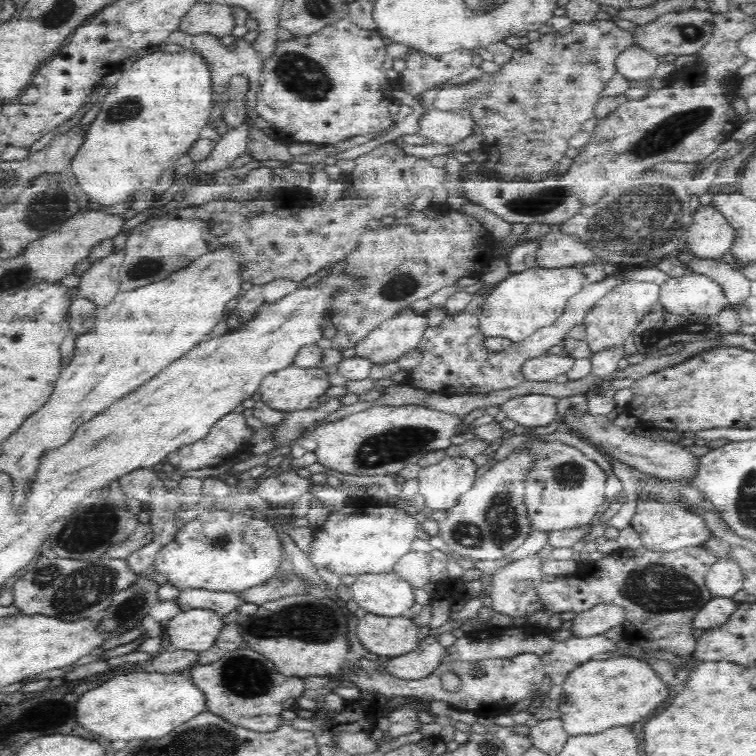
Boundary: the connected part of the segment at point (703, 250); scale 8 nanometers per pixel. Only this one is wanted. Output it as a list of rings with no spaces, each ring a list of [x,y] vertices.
[[[713,204],[700,206],[685,231],[686,251],[700,258],[718,258],[729,252],[734,228]]]

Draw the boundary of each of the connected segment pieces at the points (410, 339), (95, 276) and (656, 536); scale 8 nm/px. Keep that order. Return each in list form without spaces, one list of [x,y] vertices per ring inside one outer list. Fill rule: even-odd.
[[[400,311],[372,329],[355,346],[355,357],[370,360],[376,365],[395,362],[400,356],[416,349],[426,327],[428,321],[424,314]]]
[[[113,252],[95,263],[81,276],[76,296],[88,299],[97,307],[108,306],[121,291],[119,270],[124,260],[122,252]]]
[[[647,496],[639,497],[630,525],[641,538],[642,548],[650,552],[670,553],[680,551],[685,547],[698,547],[711,534],[700,516],[683,511],[676,505],[664,504]]]

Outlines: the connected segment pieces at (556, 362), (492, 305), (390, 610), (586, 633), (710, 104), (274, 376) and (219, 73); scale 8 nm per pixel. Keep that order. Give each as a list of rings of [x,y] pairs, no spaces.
[[[543,355],[524,362],[520,366],[520,372],[524,375],[524,381],[543,383],[558,379],[562,374],[569,371],[575,360],[571,357]]]
[[[579,266],[540,268],[508,275],[489,294],[480,308],[479,326],[486,336],[503,336],[517,343],[533,332],[555,323],[565,311],[571,296],[580,292],[585,278]]]
[[[392,573],[360,575],[349,587],[361,614],[405,616],[415,603],[410,583]]]
[[[602,604],[587,612],[578,613],[572,620],[570,633],[572,637],[589,639],[590,637],[604,635],[614,626],[623,624],[625,610],[616,606]]]
[[[729,8],[724,13],[713,14],[712,36],[704,45],[704,48],[697,54],[702,66],[707,69],[706,78],[690,78],[682,74],[674,84],[665,86],[660,90],[653,90],[642,100],[627,100],[620,105],[615,112],[606,115],[604,118],[596,117],[596,126],[592,130],[592,138],[586,146],[579,149],[579,154],[573,158],[574,162],[563,174],[550,174],[540,180],[522,179],[519,181],[500,181],[478,175],[464,181],[462,186],[464,197],[472,204],[494,212],[497,216],[510,223],[522,224],[548,224],[552,227],[564,223],[568,218],[575,216],[583,207],[590,203],[596,203],[604,195],[610,194],[614,184],[624,184],[638,174],[652,170],[657,164],[663,162],[696,163],[712,154],[720,144],[727,139],[740,125],[740,118],[734,114],[729,103],[730,94],[728,85],[735,81],[736,75],[728,75],[726,71],[738,69],[747,60],[738,49],[737,41],[754,30],[752,19],[741,8]]]
[[[288,366],[264,376],[255,397],[270,408],[288,413],[293,410],[308,409],[310,403],[324,394],[329,385],[327,373],[320,367],[298,368]]]
[[[176,29],[166,40],[166,44],[179,44],[185,49],[192,50],[194,53],[198,53],[206,67],[208,68],[211,88],[215,95],[216,108],[220,106],[220,94],[228,92],[230,80],[238,74],[246,73],[248,76],[256,76],[256,88],[258,89],[258,80],[260,81],[260,65],[258,55],[256,51],[248,45],[248,43],[242,39],[238,39],[239,43],[232,48],[226,47],[222,44],[219,37],[215,37],[209,34],[189,35],[180,29]]]

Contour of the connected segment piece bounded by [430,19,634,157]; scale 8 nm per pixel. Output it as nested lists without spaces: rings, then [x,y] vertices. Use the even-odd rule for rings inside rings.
[[[613,19],[609,21],[594,20],[590,22],[572,22],[561,30],[548,30],[545,34],[542,34],[539,39],[529,41],[528,44],[516,48],[514,52],[512,52],[512,56],[510,56],[511,60],[502,64],[498,72],[480,76],[480,78],[470,80],[470,82],[466,82],[466,84],[450,85],[446,86],[446,88],[442,88],[442,90],[439,89],[436,99],[430,107],[442,112],[468,112],[472,115],[478,133],[484,136],[488,142],[498,142],[498,144],[508,144],[508,146],[512,146],[512,144],[516,144],[516,140],[528,136],[530,140],[534,138],[534,140],[538,140],[542,146],[552,148],[552,156],[560,156],[560,154],[562,154],[562,157],[564,157],[566,149],[569,148],[568,140],[577,132],[581,131],[581,125],[584,124],[584,122],[588,122],[590,118],[594,118],[594,108],[599,100],[604,98],[604,90],[606,90],[608,82],[618,74],[616,65],[618,55],[632,45],[634,45],[632,33],[618,27]]]

